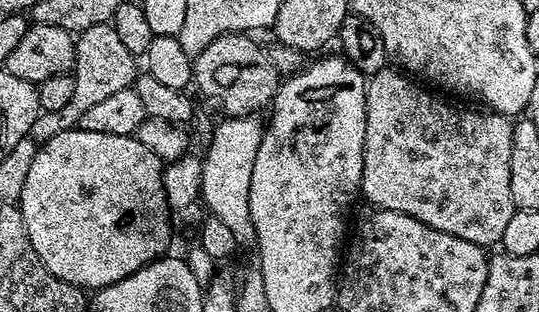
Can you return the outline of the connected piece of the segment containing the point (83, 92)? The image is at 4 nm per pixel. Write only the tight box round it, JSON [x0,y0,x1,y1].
[30,22,137,145]

